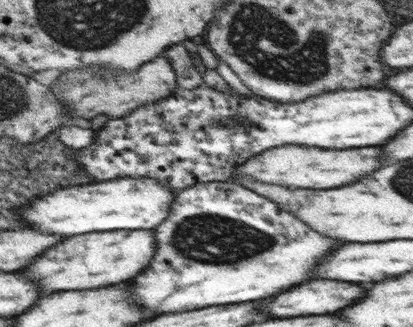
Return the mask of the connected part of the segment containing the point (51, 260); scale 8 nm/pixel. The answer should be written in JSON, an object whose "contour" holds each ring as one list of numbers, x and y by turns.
{"contour":[[151,229,116,230,113,232,87,233,69,237,47,249,45,255,31,261,21,273,29,277,43,291,77,291,97,289,129,281,143,272,156,252,156,237]]}

